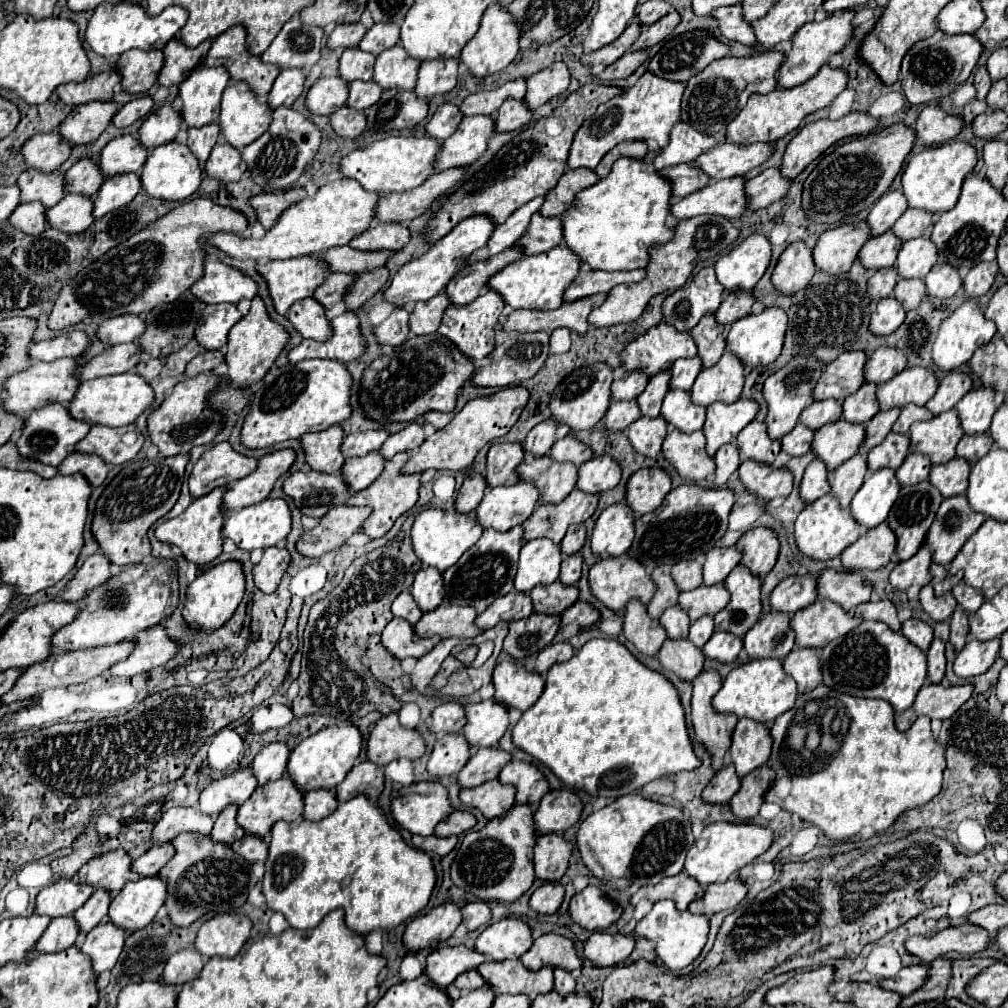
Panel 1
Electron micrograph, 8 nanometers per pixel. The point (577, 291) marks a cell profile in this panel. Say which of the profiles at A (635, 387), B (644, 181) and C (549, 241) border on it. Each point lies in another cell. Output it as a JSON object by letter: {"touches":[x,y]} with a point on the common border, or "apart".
{"A":"apart","B":{"touches":[611,270]},"C":"apart"}

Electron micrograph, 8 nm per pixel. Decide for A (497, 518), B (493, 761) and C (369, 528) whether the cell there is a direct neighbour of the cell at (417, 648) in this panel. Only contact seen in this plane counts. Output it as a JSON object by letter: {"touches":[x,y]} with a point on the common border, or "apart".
{"A":"apart","B":"apart","C":"apart"}

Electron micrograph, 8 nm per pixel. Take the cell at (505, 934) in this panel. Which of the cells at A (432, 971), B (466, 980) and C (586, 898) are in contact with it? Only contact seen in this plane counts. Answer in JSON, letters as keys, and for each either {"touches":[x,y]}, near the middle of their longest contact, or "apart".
{"A":{"touches":[480,952]},"B":"apart","C":"apart"}

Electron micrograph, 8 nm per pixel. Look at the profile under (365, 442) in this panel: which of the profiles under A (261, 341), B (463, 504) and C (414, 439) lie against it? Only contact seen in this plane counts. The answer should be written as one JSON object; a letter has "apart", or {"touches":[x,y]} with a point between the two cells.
{"A":"apart","B":"apart","C":{"touches":[383,442]}}

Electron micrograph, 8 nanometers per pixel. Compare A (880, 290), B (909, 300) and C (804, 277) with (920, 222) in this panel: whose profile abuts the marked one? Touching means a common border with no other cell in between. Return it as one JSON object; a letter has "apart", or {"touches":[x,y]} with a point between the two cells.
{"A":"apart","B":"apart","C":"apart"}

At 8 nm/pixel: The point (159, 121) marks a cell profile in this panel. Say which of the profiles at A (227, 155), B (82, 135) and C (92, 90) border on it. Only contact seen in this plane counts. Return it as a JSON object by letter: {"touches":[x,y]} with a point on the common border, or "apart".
{"A":"apart","B":"apart","C":"apart"}

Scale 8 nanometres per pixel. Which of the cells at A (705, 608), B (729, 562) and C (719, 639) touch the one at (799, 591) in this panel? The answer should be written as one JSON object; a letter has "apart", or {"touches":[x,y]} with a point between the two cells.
{"A":"apart","B":"apart","C":"apart"}

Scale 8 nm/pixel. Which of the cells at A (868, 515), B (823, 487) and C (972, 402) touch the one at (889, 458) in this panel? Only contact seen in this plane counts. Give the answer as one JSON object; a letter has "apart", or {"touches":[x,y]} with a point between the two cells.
{"A":{"touches":[883,467]},"B":"apart","C":"apart"}

